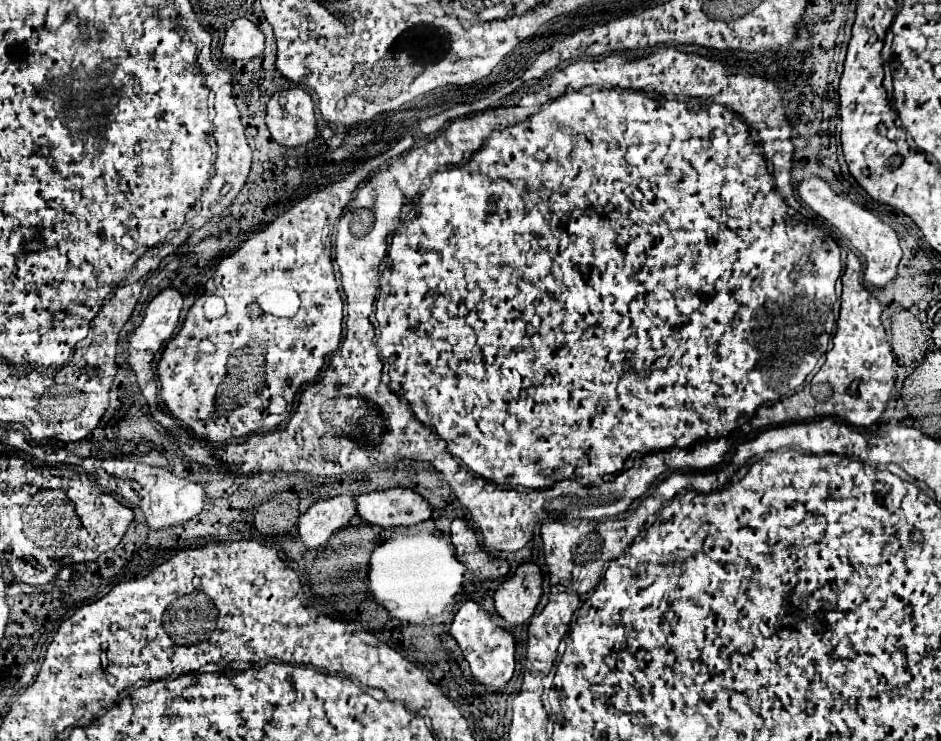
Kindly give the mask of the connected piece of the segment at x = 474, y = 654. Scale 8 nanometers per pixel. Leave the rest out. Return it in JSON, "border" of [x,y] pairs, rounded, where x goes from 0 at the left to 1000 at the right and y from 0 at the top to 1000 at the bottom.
{"border":[[[496,811],[488,819],[486,830],[479,838],[479,849],[477,857],[486,865],[488,876],[492,879],[492,887],[496,889],[503,914],[515,927],[515,930],[535,930],[541,916],[545,914],[545,903],[547,903],[547,865],[545,857],[541,852],[537,852],[535,846],[526,843],[520,830],[505,814],[505,811]]]}

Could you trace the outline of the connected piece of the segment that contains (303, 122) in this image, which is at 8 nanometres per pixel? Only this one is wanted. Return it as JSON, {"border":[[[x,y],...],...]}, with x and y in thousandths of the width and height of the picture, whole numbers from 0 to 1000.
{"border":[[[322,120],[294,123],[284,142],[284,171],[288,185],[303,196],[316,198],[337,185],[333,134]]]}

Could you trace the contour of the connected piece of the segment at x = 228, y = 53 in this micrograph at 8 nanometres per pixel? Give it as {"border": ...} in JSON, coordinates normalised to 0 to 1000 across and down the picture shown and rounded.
{"border":[[[250,26],[241,39],[237,58],[237,77],[241,80],[271,80],[279,72],[282,53],[277,39],[265,26]]]}

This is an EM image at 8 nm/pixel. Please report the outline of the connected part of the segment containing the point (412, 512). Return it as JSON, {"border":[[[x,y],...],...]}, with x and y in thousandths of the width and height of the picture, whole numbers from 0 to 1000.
{"border":[[[426,657],[382,668],[377,679],[379,698],[405,714],[435,711],[458,698],[458,682],[441,663]]]}

